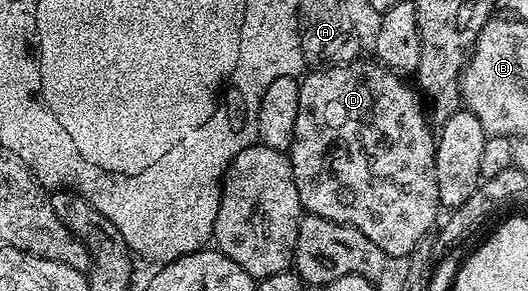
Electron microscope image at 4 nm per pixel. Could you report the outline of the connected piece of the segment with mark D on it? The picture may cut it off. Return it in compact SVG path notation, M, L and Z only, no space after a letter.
M377 61L362 62L326 65L321 69L311 70L314 71L311 75L303 74L301 76L295 133L288 150L290 164L292 165L292 177L296 181L296 193L300 193L300 201L305 214L324 217L328 221L336 221L340 225L360 229L360 233L364 233L364 237L368 237L368 241L373 241L376 245L380 245L380 249L384 249L387 257L394 257L394 255L409 257L419 250L418 242L430 230L433 232L439 222L440 204L438 201L438 186L436 185L436 161L434 160L436 131L428 118L427 108L424 106L419 92L411 84L410 88L402 80L405 78L401 74L391 71L390 68L382 66Z

